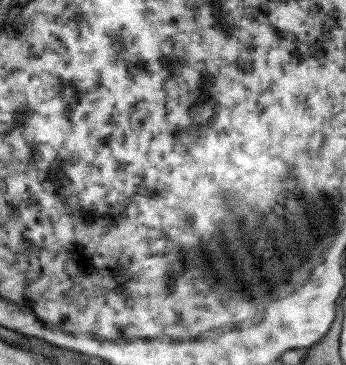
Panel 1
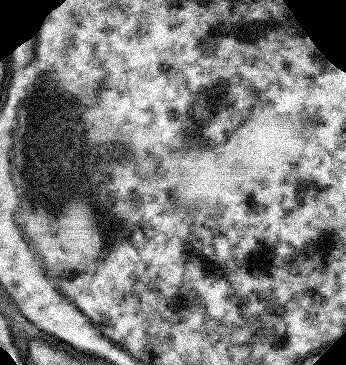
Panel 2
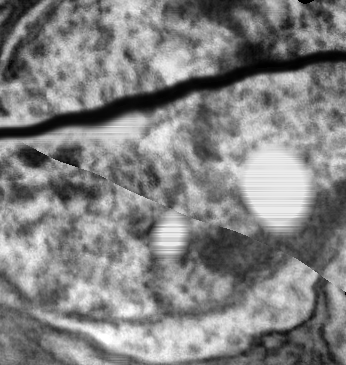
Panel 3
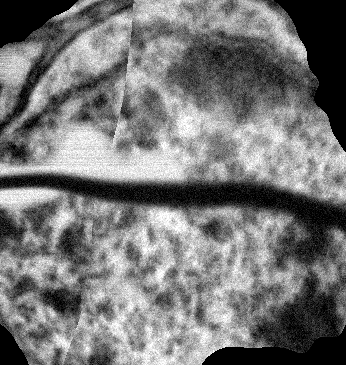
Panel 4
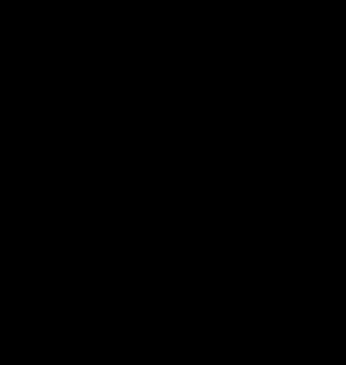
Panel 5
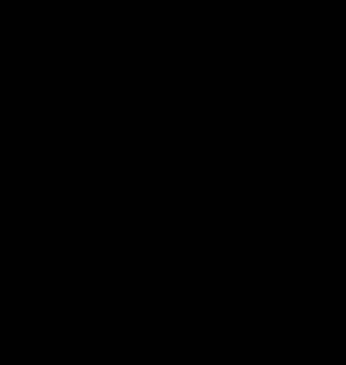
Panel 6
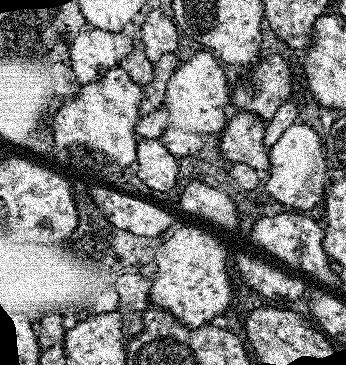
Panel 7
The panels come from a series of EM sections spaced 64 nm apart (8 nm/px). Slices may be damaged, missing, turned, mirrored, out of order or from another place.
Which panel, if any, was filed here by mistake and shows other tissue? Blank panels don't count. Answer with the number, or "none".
7

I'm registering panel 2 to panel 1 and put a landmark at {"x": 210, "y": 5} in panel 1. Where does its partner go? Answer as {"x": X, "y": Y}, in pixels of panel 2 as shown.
{"x": 272, "y": 30}

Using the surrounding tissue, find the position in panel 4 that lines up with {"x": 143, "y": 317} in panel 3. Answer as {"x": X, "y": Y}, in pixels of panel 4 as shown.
{"x": 80, "y": 90}

